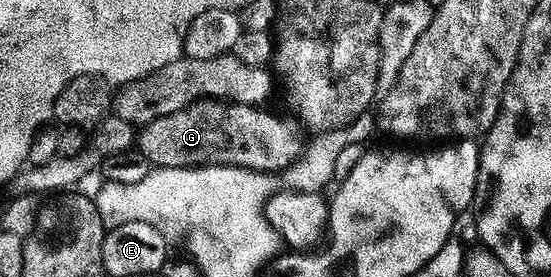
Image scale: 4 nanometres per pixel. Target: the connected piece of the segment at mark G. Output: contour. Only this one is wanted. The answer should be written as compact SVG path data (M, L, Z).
M197 99L195 103L188 104L184 109L180 109L179 111L167 110L165 115L156 117L151 123L145 124L145 126L137 132L136 151L139 151L139 153L150 162L150 165L153 165L154 167L204 167L207 165L217 165L220 167L247 167L251 171L265 171L267 173L282 173L285 172L286 168L298 162L304 154L302 135L297 131L299 128L297 126L294 127L285 126L280 120L272 115L266 116L265 113L262 112L262 109L251 110L251 108L243 107L241 105L233 107L231 104L221 99Z

